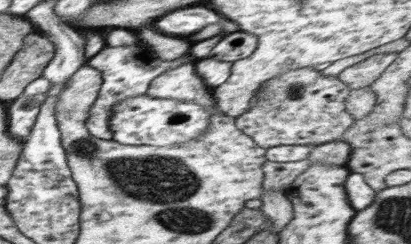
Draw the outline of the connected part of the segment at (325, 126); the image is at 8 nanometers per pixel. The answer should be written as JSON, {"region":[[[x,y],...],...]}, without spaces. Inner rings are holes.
{"region":[[[305,66],[305,68],[295,68],[295,70],[285,70],[280,75],[269,79],[258,89],[258,93],[253,96],[252,108],[245,112],[244,115],[237,116],[237,124],[241,124],[241,128],[245,128],[245,132],[249,132],[249,136],[256,141],[257,145],[261,148],[271,148],[281,145],[320,145],[325,143],[332,143],[335,140],[347,138],[347,134],[355,123],[355,118],[348,112],[347,98],[351,94],[351,90],[342,81],[338,80],[335,76],[323,76],[321,72],[314,70],[315,66]]]}

